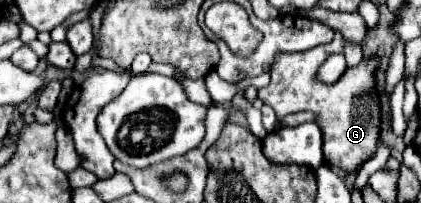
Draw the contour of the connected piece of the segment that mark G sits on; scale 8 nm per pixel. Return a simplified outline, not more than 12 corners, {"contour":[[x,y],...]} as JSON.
{"contour":[[331,44],[277,54],[257,98],[313,112],[325,164],[355,174],[381,138],[379,58],[325,84]]}

